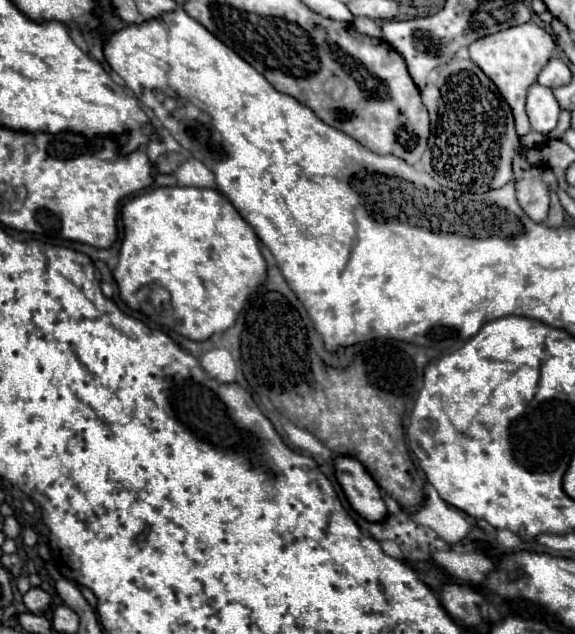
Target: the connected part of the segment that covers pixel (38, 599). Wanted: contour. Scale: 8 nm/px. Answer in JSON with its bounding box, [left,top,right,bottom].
[24,587,52,615]

